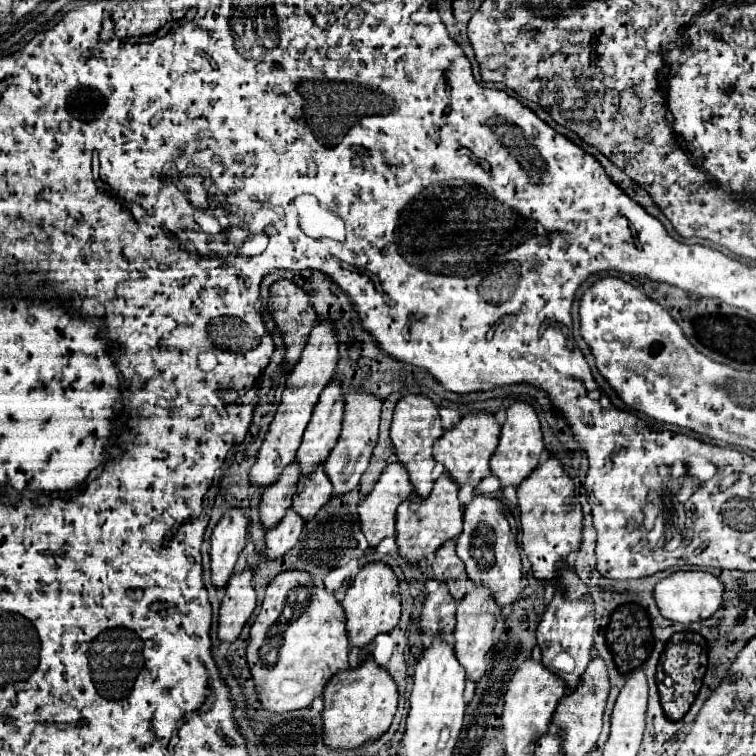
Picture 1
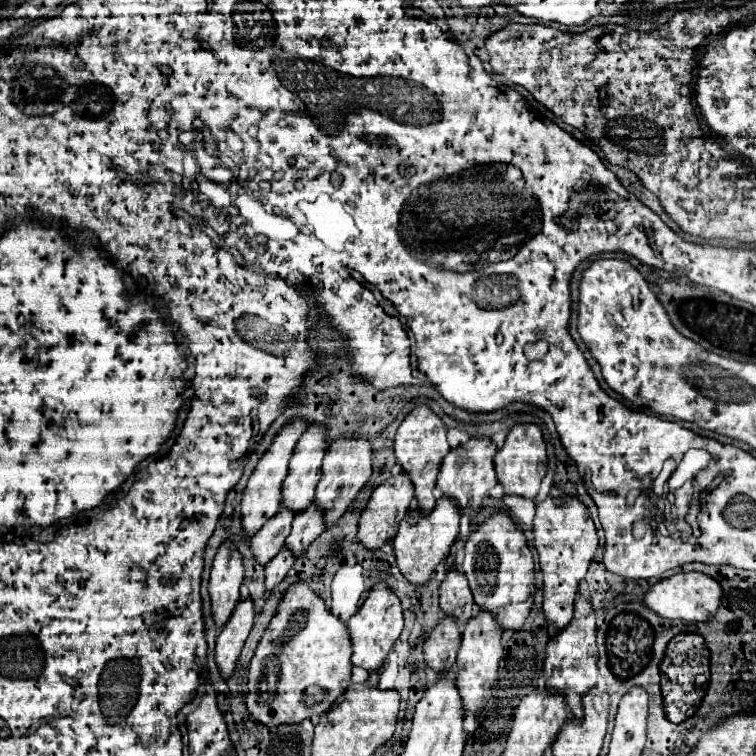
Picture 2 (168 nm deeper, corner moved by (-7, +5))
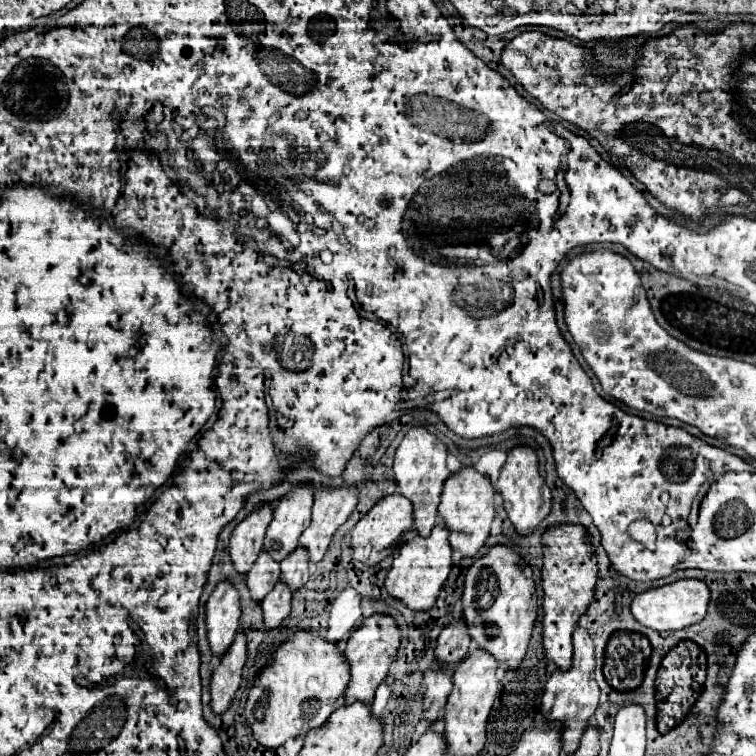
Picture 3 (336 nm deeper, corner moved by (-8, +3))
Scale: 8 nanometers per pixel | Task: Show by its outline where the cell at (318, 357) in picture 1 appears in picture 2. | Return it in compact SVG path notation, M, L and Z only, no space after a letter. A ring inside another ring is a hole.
M292 419L288 425L284 425L284 429L274 437L270 449L266 455L260 457L258 465L256 465L256 471L252 473L246 489L244 489L244 497L242 497L242 511L240 511L240 517L242 517L242 537L244 539L250 539L254 537L262 525L274 517L278 511L280 511L280 485L286 477L286 467L288 467L288 457L292 457L292 449L296 445L296 441L300 439L300 435L304 433L304 429L308 427L306 421L302 419Z

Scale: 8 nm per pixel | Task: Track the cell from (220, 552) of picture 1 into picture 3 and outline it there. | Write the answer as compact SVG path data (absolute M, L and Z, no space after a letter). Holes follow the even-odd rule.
M221 579L215 585L205 609L209 645L217 655L223 655L227 647L233 643L233 637L239 629L241 605L235 585L229 579Z

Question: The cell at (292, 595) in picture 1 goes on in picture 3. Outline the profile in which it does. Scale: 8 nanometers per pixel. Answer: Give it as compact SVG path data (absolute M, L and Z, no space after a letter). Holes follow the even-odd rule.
M311 629L295 631L285 643L281 643L271 653L269 663L259 671L257 679L249 687L245 703L245 719L253 729L253 737L265 747L279 747L289 737L305 735L309 729L323 725L329 719L329 715L339 707L347 683L349 683L349 663L345 663L345 655L339 651L337 643L323 639Z

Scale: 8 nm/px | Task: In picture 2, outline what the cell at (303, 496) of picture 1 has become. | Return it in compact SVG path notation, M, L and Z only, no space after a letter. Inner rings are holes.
M314 505L306 509L300 515L294 515L292 521L292 533L286 537L286 547L294 557L300 557L308 551L310 543L316 541L316 537L324 533L324 525L320 525L320 513L316 513Z

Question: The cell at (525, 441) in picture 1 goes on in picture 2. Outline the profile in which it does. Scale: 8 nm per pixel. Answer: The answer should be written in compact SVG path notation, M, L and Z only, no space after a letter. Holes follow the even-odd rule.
M516 425L508 437L504 447L494 457L494 467L498 475L498 483L502 485L506 495L520 495L526 499L534 499L538 495L540 483L546 475L546 443L542 439L542 431L538 425Z

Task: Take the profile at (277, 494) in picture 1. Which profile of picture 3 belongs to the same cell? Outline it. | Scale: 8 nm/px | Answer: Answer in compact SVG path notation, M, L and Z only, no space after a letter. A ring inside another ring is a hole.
M261 551L257 563L253 563L247 575L247 585L251 589L253 599L261 601L273 589L277 579L279 579L279 563L275 559L269 559L267 551Z

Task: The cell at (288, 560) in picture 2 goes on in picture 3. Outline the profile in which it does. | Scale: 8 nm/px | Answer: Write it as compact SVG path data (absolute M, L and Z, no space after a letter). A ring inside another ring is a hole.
M281 579L275 583L273 591L269 591L269 595L265 595L265 599L261 601L263 613L265 613L265 627L273 629L279 627L281 621L289 615L291 611L291 591L289 587L285 587L285 583L281 583Z

